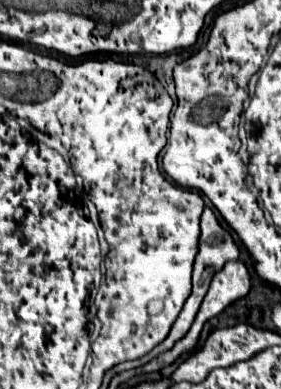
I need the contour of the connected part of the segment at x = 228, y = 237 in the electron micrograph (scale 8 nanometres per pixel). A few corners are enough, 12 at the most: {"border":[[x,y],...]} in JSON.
{"border":[[211,207],[201,215],[201,253],[193,293],[165,343],[141,365],[169,351],[191,329],[213,275],[241,249]]}

